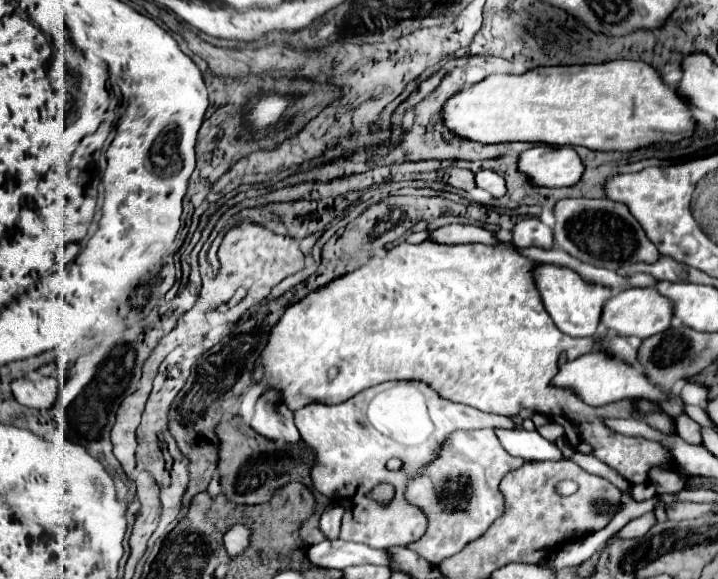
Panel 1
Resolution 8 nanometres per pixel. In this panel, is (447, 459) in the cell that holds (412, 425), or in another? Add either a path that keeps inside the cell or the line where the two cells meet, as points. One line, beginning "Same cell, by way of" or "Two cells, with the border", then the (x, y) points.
Two cells, with the border (404, 493), (408, 478), (416, 477), (418, 472), (429, 461), (436, 459), (438, 450), (440, 450), (445, 439), (450, 434), (458, 430), (492, 428)

